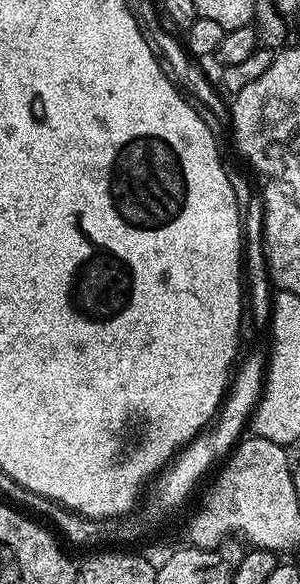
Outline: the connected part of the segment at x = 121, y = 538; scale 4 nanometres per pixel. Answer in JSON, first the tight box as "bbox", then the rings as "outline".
{"bbox":[31,346,269,549],"outline":[[[265,346],[264,348],[258,347],[244,361],[242,359],[239,362],[238,368],[231,378],[229,388],[225,392],[224,402],[221,403],[220,409],[217,411],[216,418],[201,430],[191,442],[187,443],[180,452],[177,452],[169,466],[161,472],[161,475],[155,480],[155,483],[157,482],[156,493],[149,497],[148,503],[146,499],[143,504],[145,507],[138,517],[133,520],[133,517],[123,516],[116,519],[90,519],[41,496],[31,498],[33,505],[42,514],[52,517],[59,529],[57,532],[62,537],[64,535],[74,545],[88,545],[92,547],[90,549],[113,545],[132,545],[128,543],[140,541],[150,536],[156,528],[169,519],[170,511],[180,508],[187,501],[198,483],[213,466],[214,469],[218,464],[227,460],[245,434],[251,415],[256,410],[256,405],[259,403],[264,389],[269,354],[269,350]]]}

